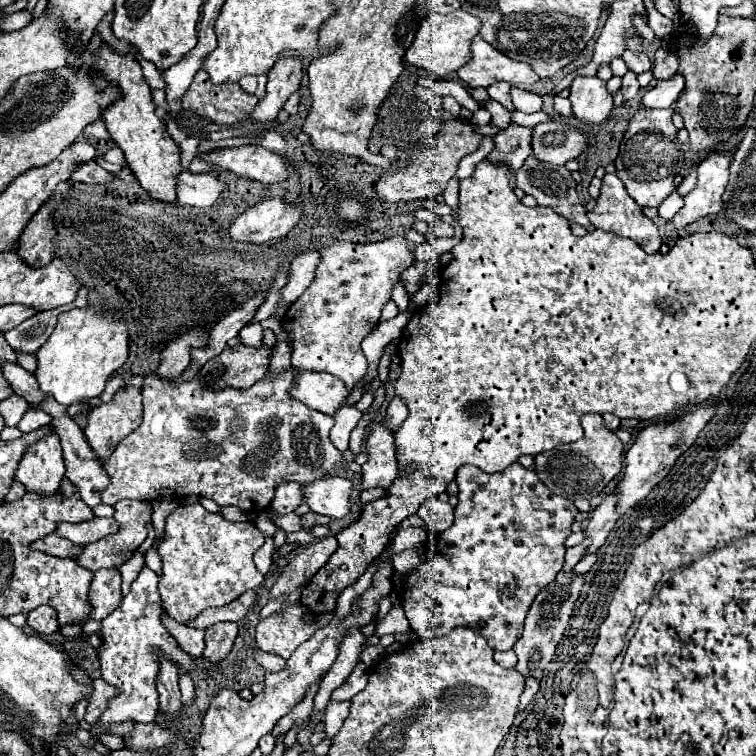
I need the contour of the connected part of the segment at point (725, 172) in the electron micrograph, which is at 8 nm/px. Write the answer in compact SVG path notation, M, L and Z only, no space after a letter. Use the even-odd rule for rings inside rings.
M724 149L720 153L710 153L698 167L698 187L684 197L682 211L672 219L676 229L706 217L720 213L724 209L722 195L730 179L730 161L736 149Z

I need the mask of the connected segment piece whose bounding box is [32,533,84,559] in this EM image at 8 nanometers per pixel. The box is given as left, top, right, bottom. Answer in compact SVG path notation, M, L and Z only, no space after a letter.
M52 533L52 535L46 535L46 537L38 539L38 541L34 541L32 547L38 549L38 551L44 551L48 555L68 557L68 559L78 559L78 555L84 549L84 545L76 545L76 543L60 537L58 533Z

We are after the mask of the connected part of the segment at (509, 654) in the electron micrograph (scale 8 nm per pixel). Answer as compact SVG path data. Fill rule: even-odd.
M496 651L494 653L494 661L496 663L500 663L502 667L506 667L506 669L514 669L514 665L516 665L516 653L514 651Z

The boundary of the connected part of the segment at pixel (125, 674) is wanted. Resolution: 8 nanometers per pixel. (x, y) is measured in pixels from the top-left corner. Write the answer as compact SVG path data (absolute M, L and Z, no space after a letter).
M142 567L138 579L132 583L130 593L122 599L122 605L102 621L100 637L102 647L98 651L102 679L116 687L118 695L108 701L108 709L102 713L100 721L90 729L92 743L86 743L86 749L92 749L94 743L102 743L102 735L110 735L110 727L116 723L150 723L158 715L158 691L156 679L160 673L160 661L166 659L190 673L196 669L196 661L180 649L170 631L162 625L162 601L158 593L158 575L150 567Z

